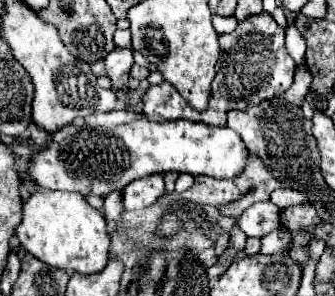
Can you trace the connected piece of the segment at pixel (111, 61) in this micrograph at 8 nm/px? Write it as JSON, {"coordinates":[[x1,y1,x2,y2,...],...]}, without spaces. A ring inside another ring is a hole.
{"coordinates":[[115,47,105,57,105,69,115,89,123,89,129,79,129,71,133,65,133,49,131,47]]}

